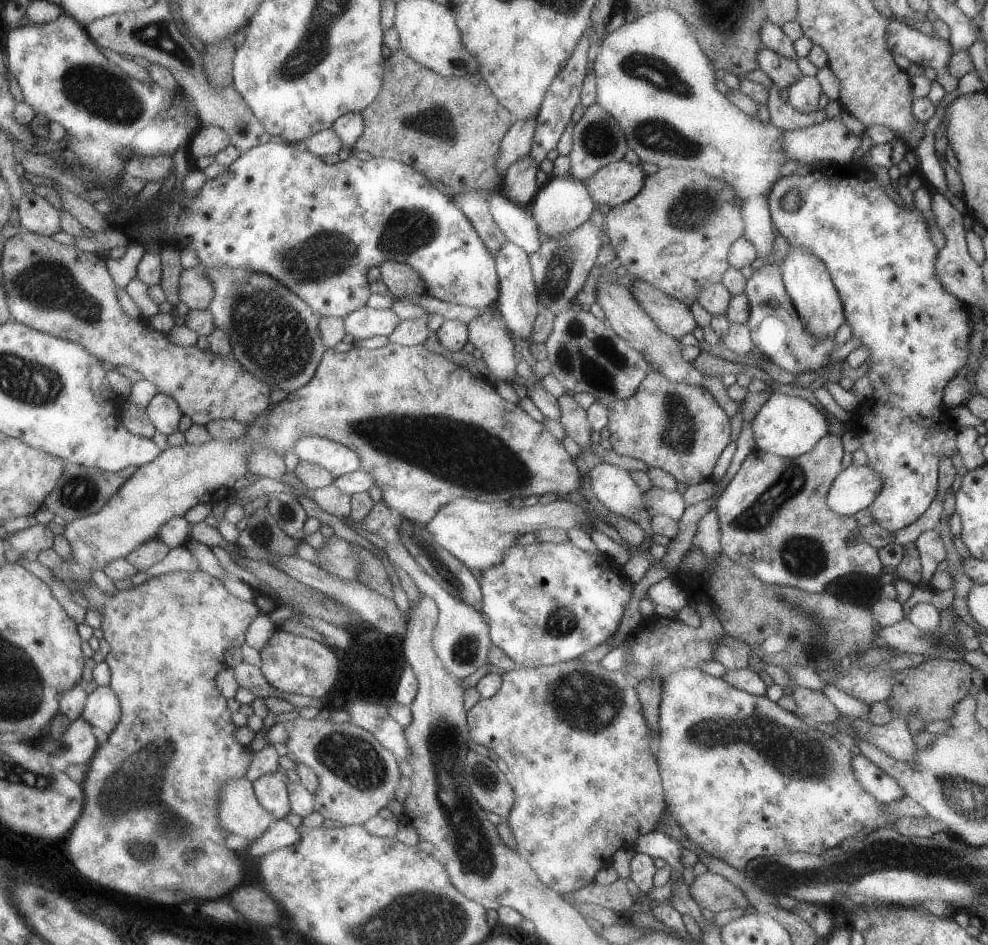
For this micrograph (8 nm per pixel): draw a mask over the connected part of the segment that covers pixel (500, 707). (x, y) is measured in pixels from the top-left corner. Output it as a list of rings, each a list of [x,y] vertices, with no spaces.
[[[582,657],[574,660],[562,661],[561,663],[547,666],[528,668],[519,666],[517,669],[507,671],[503,676],[503,683],[498,692],[487,699],[480,699],[467,712],[467,721],[472,740],[488,749],[494,750],[499,758],[506,762],[510,772],[516,795],[514,808],[506,820],[512,829],[520,856],[534,869],[538,878],[559,895],[574,892],[595,880],[595,874],[601,867],[615,864],[611,859],[619,848],[634,846],[639,836],[654,831],[661,814],[666,809],[665,792],[662,777],[658,766],[656,754],[651,748],[651,735],[645,716],[643,715],[642,703],[640,702],[635,682],[632,682],[622,671],[609,671],[600,663],[589,663]]]

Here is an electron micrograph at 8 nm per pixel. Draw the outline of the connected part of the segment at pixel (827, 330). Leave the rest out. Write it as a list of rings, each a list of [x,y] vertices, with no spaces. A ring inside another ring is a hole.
[[[792,247],[780,266],[787,293],[800,316],[803,328],[815,337],[834,337],[845,322],[843,304],[826,265],[807,249]]]

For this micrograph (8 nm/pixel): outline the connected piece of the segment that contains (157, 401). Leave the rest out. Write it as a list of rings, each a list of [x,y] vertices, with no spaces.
[[[160,392],[153,398],[147,409],[152,422],[160,431],[169,437],[179,431],[178,428],[180,428],[185,412],[176,398]]]

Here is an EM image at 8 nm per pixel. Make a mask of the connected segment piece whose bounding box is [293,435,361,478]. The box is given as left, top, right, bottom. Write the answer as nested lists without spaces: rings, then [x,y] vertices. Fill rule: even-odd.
[[[310,435],[300,440],[293,448],[293,452],[300,458],[300,461],[321,464],[335,478],[361,468],[361,460],[357,452],[320,435]]]

